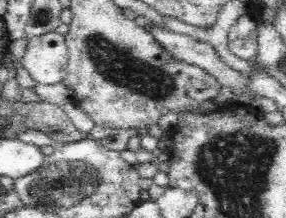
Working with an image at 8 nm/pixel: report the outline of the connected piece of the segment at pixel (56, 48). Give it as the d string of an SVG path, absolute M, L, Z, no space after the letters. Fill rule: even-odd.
M57 32L30 37L21 63L36 84L54 85L66 75L69 52L65 38Z

